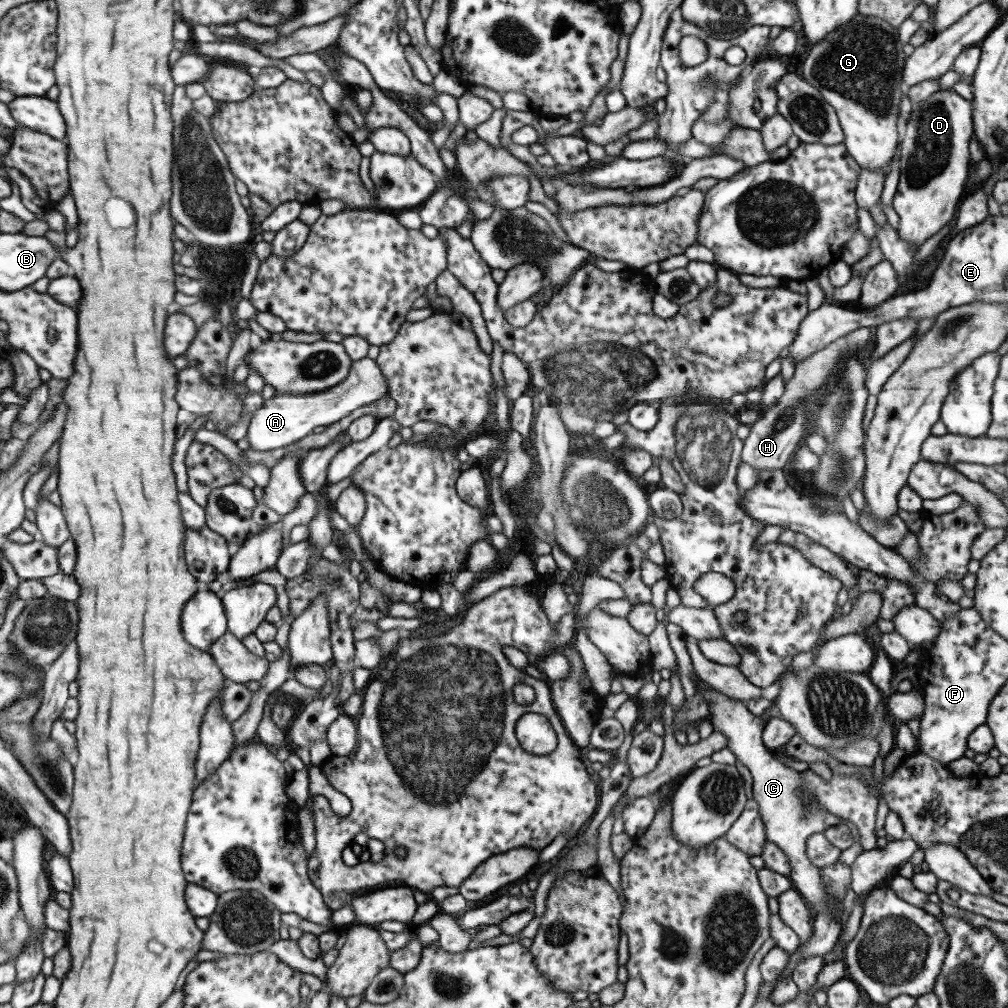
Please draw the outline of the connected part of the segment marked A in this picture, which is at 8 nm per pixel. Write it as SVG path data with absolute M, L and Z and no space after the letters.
M366 357L354 360L347 378L331 389L308 394L275 393L270 399L264 400L263 405L251 415L244 440L248 440L255 451L282 448L310 435L318 426L328 427L338 423L357 408L372 404L388 392L387 378L374 359Z

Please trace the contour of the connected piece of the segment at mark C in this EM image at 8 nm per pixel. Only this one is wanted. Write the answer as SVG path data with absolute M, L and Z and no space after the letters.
M697 675L694 676L694 684L697 690L702 689L708 693L709 720L714 730L727 738L727 747L734 753L736 759L748 768L753 777L753 799L758 803L766 838L781 848L788 857L791 866L788 877L793 882L793 888L804 897L814 912L818 912L822 905L828 903L829 895L821 879L821 869L812 864L807 855L806 841L811 834L823 832L828 827L840 824L842 820L834 818L834 815L831 815L816 797L803 789L803 778L800 773L776 760L763 743L765 722L754 716L752 711L748 711L744 702L721 694L719 691L714 692Z

